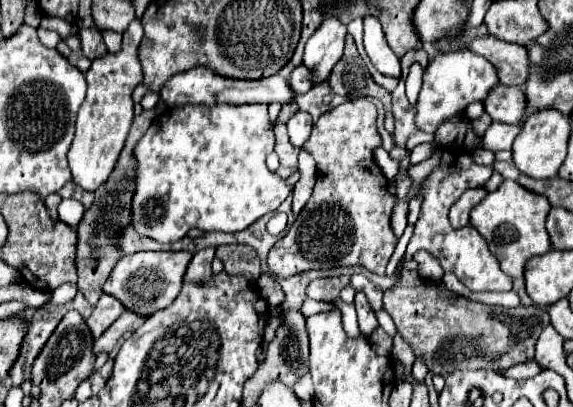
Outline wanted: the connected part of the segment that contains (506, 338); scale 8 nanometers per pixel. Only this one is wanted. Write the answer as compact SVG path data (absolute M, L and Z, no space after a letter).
M402 270L400 280L384 292L384 310L392 316L396 330L424 358L432 374L452 370L506 370L510 366L534 360L538 334L550 324L550 316L538 306L486 306L458 296L442 282L426 280L416 270Z

